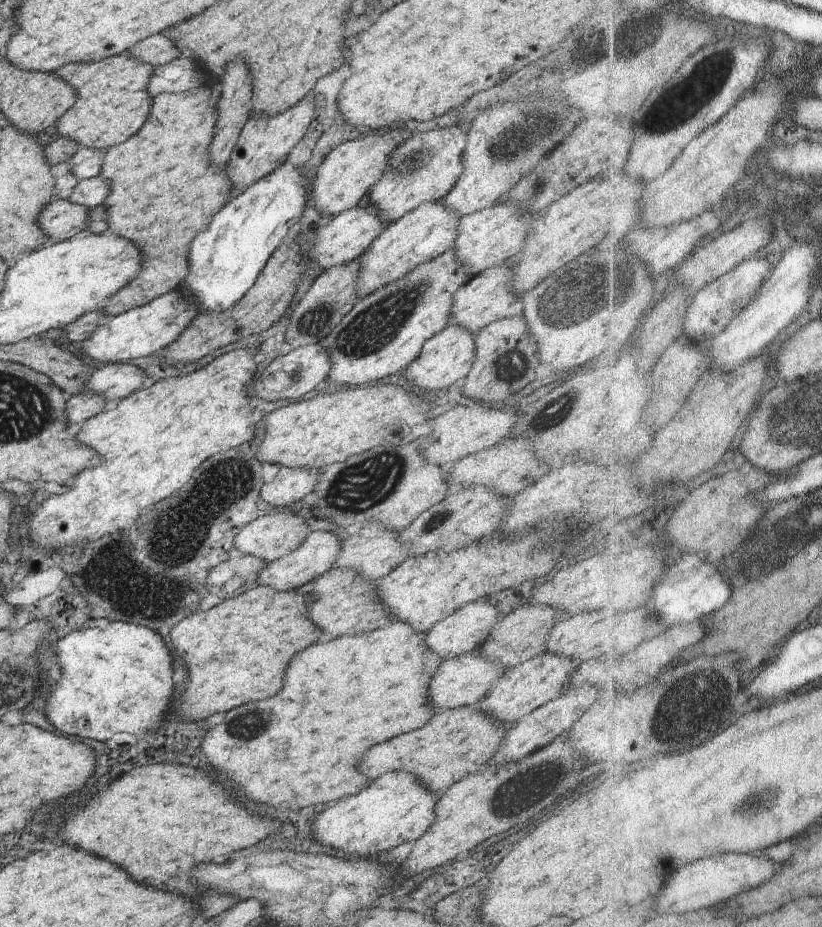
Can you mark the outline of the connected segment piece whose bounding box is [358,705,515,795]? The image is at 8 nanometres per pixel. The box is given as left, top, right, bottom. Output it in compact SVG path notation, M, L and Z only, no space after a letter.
M477 705L438 711L428 720L428 724L376 744L364 752L358 768L370 781L388 772L406 770L420 778L428 790L440 795L469 774L482 772L484 766L493 760L502 740L514 725L484 714Z

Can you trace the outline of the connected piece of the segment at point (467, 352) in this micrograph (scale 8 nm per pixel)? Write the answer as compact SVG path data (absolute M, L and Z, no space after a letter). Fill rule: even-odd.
M452 322L444 330L424 342L420 356L402 371L402 376L410 384L414 384L418 392L433 395L436 390L450 389L454 382L466 377L474 360L476 360L476 336L470 330Z

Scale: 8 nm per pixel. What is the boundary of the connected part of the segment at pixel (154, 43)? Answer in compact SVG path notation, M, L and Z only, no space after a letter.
M163 33L138 42L136 46L130 48L129 52L132 54L132 58L152 64L154 67L169 63L181 56L180 48Z

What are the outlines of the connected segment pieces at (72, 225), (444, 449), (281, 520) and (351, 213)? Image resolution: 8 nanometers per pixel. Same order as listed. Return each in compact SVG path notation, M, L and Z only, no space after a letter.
M67 199L51 202L38 216L38 226L46 234L49 241L47 244L80 236L84 233L86 224L88 224L88 210L74 206Z
M480 400L475 401L472 406L456 405L452 410L433 419L432 432L426 438L421 439L424 460L430 464L447 466L469 454L490 448L492 444L510 436L514 420L516 416L510 408L508 410L489 408Z
M278 509L267 511L264 516L248 523L236 535L234 547L244 555L252 555L271 563L281 556L296 550L306 537L311 533L309 524L305 518L289 511L288 509Z
M357 205L352 209L342 211L335 215L328 224L318 226L318 237L315 240L309 254L307 254L310 262L316 264L322 270L328 270L332 266L340 266L346 264L350 260L355 260L364 254L365 250L382 232L386 224L372 212L372 208L368 210L365 205Z

